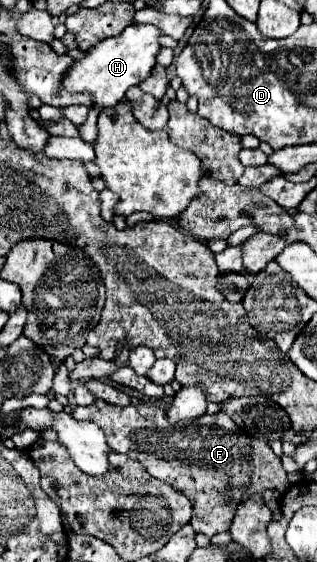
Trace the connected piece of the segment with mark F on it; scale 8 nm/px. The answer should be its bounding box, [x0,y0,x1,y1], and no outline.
[73,400,289,538]

